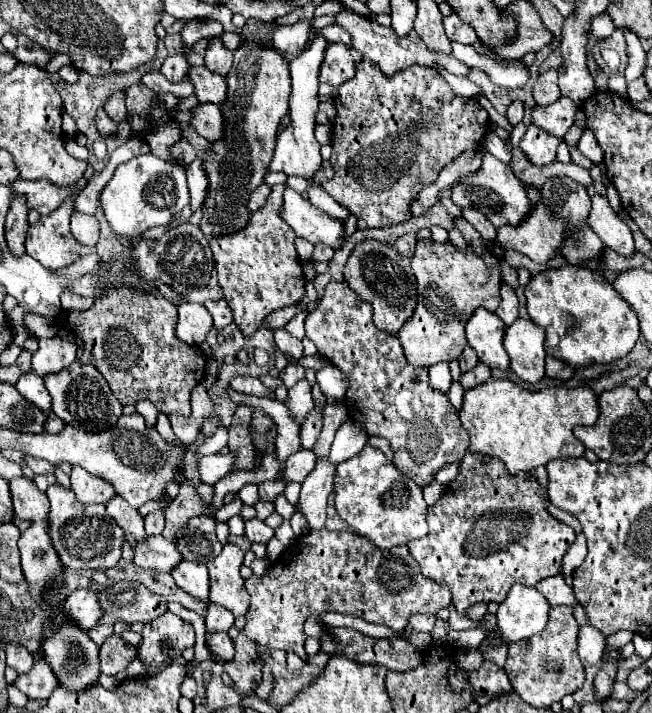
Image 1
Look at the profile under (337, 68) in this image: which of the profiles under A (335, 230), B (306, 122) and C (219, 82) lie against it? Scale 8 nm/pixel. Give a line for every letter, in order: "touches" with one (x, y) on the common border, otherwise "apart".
A: apart
B: touches (321, 63)
C: apart

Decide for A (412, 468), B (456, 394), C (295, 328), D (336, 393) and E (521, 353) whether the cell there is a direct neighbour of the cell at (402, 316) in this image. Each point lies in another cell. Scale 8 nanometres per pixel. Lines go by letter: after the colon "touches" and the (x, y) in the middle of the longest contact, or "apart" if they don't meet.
A: touches (371, 310)
B: apart
C: apart
D: apart
E: apart

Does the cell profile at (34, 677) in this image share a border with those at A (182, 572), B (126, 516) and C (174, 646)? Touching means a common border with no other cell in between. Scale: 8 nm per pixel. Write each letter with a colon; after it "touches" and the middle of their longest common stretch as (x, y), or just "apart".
A: apart
B: apart
C: apart

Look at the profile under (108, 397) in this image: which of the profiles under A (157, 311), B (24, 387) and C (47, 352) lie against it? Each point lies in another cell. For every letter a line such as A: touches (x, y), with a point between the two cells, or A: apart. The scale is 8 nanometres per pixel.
A: touches (103, 378)
B: touches (48, 393)
C: touches (60, 370)

